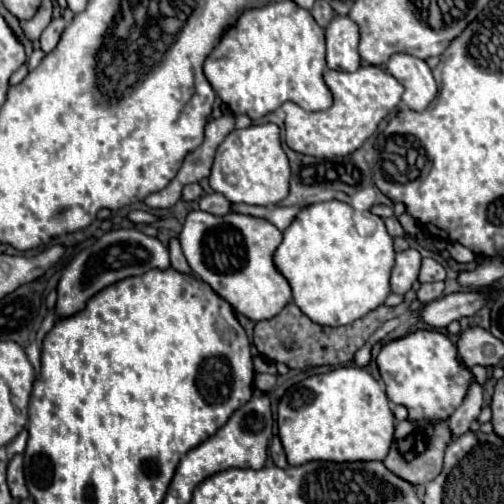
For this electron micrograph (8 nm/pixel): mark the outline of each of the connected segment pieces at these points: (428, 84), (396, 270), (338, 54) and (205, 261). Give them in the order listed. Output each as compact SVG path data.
M393 54L387 64L387 72L405 86L403 102L411 110L425 110L437 96L437 84L431 68L421 58L413 58L411 54Z
M409 248L405 252L399 252L395 258L395 266L391 270L391 292L393 294L407 294L411 290L411 284L417 280L421 266L421 256L417 250Z
M335 16L325 28L327 38L327 66L333 70L353 72L361 66L357 52L359 26L347 16Z
M195 210L187 214L179 240L193 274L225 298L237 314L253 322L269 320L291 302L291 288L273 266L273 252L281 244L283 234L271 222L255 216L215 216Z

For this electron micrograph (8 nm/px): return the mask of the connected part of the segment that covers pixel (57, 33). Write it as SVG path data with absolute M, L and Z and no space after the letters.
M63 18L51 20L51 24L45 28L45 32L43 32L41 38L39 38L39 40L41 40L41 50L43 50L45 54L49 54L49 50L55 50L57 42L61 40L63 30L65 30L65 20L63 20Z

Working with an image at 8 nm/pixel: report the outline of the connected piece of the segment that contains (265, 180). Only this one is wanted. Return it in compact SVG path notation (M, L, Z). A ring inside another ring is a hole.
M259 124L245 130L233 130L217 148L209 184L229 202L255 206L275 206L289 194L289 160L281 148L279 126Z

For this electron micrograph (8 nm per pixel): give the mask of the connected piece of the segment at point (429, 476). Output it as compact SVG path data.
M425 420L397 422L395 424L395 438L393 438L391 450L389 450L387 458L383 460L383 464L387 466L387 470L397 474L399 478L405 478L405 482L411 482L413 486L427 484L441 472L443 454L445 454L449 440L451 440L451 430L449 430L447 422L435 424L435 426Z

